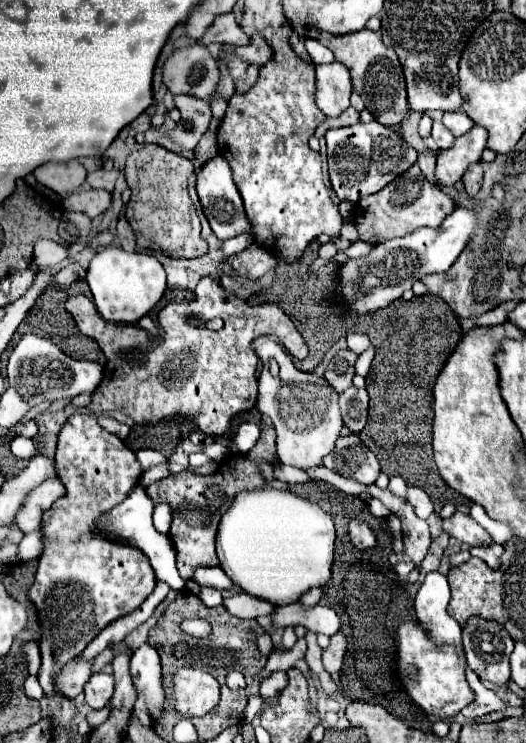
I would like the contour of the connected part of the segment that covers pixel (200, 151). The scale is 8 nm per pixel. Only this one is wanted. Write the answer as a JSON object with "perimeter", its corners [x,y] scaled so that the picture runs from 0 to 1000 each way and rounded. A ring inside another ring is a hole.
{"perimeter":[[[407,160],[407,163],[399,166],[399,174],[395,174],[392,182],[388,182],[388,190],[380,190],[380,195],[376,195],[376,201],[373,201],[373,209],[376,209],[376,211],[407,209],[407,203],[411,203],[411,174],[414,174],[414,168],[418,168],[414,160]]]}

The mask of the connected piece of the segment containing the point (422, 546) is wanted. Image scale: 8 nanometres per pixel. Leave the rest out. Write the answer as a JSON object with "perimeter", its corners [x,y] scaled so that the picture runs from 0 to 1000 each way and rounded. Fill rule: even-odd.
{"perimeter":[[[703,653],[700,664],[715,672],[722,672],[741,685],[741,690],[749,690],[764,701],[768,744],[776,744],[787,752],[791,763],[798,763],[798,755],[806,752],[806,747],[814,744],[814,736],[821,731],[814,704],[806,699],[791,696],[779,677],[772,677],[760,669],[745,666],[738,658],[719,658],[715,653]]]}

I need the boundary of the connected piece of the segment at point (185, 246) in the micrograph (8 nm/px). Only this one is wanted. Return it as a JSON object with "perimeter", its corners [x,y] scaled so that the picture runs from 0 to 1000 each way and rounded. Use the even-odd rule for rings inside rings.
{"perimeter":[[[270,195],[247,206],[236,230],[255,268],[240,276],[236,289],[259,316],[262,338],[308,338],[350,349],[388,343],[395,327],[380,319],[380,295],[357,262],[357,238],[369,233],[365,217],[319,206],[300,195]]]}

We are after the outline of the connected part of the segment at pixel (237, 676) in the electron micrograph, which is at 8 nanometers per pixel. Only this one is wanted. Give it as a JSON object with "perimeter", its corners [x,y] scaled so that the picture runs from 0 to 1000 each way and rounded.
{"perimeter":[[[445,900],[432,907],[430,918],[433,925],[443,929],[462,927],[468,925],[468,918],[462,913],[462,907]]]}

